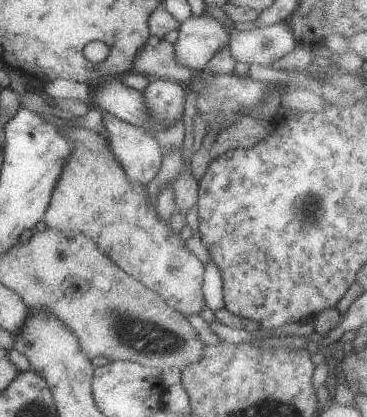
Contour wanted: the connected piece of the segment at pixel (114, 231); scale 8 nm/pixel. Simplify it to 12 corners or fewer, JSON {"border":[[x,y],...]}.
{"border":[[103,136],[72,149],[42,221],[81,233],[183,316],[204,266]]}

